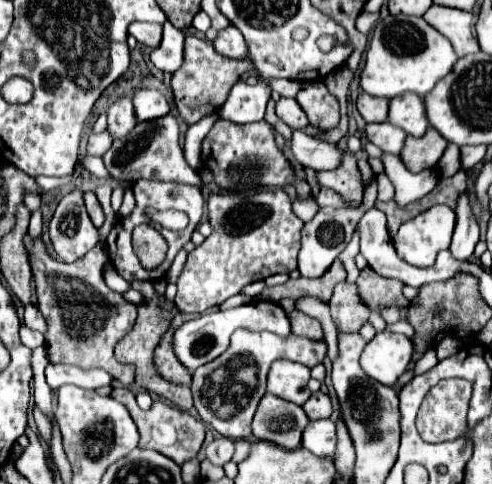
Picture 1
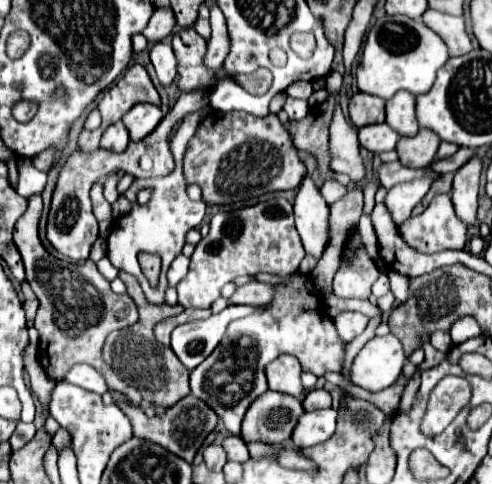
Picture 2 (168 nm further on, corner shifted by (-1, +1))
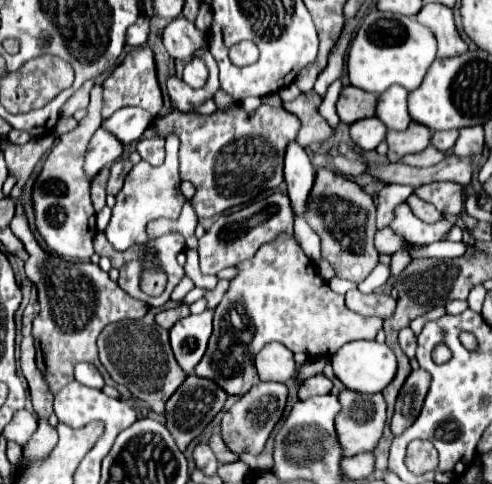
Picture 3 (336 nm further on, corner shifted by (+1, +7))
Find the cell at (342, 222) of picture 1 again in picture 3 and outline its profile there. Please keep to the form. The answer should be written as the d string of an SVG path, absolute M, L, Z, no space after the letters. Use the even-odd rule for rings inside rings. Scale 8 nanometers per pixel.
M296 142L290 144L286 152L284 180L288 184L288 196L292 200L292 208L296 216L306 218L306 206L308 206L308 198L316 180L316 170L306 150L300 148Z

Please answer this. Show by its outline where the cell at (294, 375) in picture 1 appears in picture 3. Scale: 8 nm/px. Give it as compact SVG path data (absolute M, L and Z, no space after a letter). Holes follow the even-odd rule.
M278 342L268 344L266 348L262 348L262 352L258 352L254 362L256 362L258 376L264 382L284 384L296 376L294 354L284 344L278 344Z

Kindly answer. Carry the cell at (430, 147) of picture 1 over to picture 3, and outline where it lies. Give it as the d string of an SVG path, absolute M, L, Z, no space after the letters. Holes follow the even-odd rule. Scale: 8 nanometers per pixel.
M412 122L410 128L404 132L388 132L386 142L388 142L388 160L398 162L408 154L422 152L432 140L432 130L424 124Z

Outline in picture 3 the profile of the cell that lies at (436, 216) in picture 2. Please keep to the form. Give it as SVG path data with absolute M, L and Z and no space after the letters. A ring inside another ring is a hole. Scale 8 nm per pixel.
M430 182L414 192L424 202L436 206L444 216L460 216L464 210L464 188L456 182Z

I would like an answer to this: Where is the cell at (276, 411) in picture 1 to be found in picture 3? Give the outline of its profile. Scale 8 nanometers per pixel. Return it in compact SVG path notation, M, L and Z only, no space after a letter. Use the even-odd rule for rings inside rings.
M260 382L254 388L250 388L250 392L238 398L236 404L222 418L222 436L228 448L234 452L252 452L252 454L264 450L266 440L270 438L276 422L284 414L286 400L288 400L288 388L284 384Z

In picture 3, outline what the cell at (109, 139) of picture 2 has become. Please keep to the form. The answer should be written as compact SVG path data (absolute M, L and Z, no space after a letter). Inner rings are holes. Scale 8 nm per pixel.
M98 128L88 144L88 152L86 152L86 174L88 176L96 176L100 172L100 168L114 164L120 156L122 156L122 142L108 132L106 128Z

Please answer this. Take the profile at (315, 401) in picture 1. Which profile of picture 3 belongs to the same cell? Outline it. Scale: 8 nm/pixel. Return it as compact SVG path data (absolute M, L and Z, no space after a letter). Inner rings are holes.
M316 374L316 376L310 376L302 382L302 386L298 390L298 398L308 400L308 398L318 396L318 394L328 394L330 390L332 390L330 378L326 378L324 374Z

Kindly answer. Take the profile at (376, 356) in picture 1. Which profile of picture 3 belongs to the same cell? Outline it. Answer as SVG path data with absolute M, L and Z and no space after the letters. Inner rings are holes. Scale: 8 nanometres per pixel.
M354 340L354 342L344 344L336 352L336 356L332 360L332 368L334 368L336 378L348 390L356 390L356 392L364 392L364 394L376 394L376 392L382 392L392 382L392 378L396 374L396 356L386 342Z

